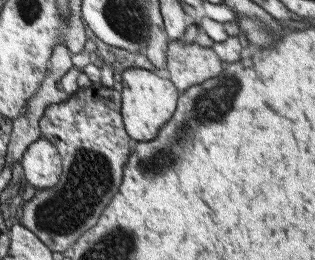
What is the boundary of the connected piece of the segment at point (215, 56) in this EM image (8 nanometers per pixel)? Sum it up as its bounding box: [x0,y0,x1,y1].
[166,40,222,92]

